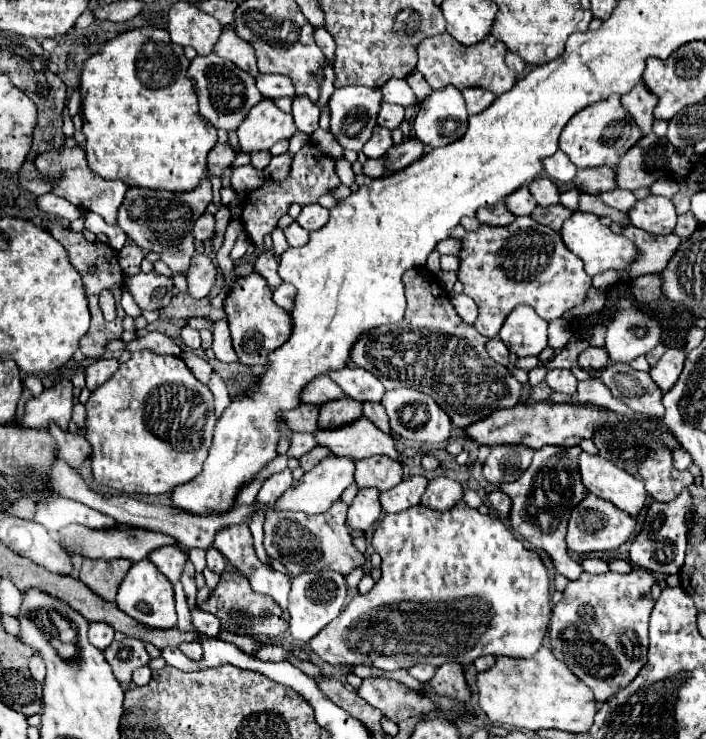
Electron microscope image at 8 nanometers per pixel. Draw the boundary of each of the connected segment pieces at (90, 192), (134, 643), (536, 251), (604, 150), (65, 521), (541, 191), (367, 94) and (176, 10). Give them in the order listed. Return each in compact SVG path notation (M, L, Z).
M81 147L69 149L53 149L49 153L43 153L35 159L35 165L39 169L41 175L45 177L57 177L57 183L53 185L53 195L67 199L71 205L75 205L77 209L85 209L85 211L93 211L99 213L107 225L117 225L117 209L123 203L127 185L123 181L107 181L95 173L91 173L87 159L85 159L85 151Z
M125 637L121 641L113 641L103 653L105 653L107 663L113 669L115 679L123 687L127 687L131 683L133 669L147 665L149 659L151 659L145 651L143 641L137 641L137 639L131 639L131 637Z
M517 217L507 227L479 227L475 233L465 233L461 239L461 251L459 251L459 281L463 283L463 293L469 295L479 309L479 317L475 321L475 329L493 339L505 317L513 311L517 305L531 305L539 317L545 321L559 319L565 311L579 305L585 299L587 289L591 287L591 277L583 269L583 261L579 261L577 255L573 255L561 241L561 235L545 225L539 225L531 217Z
M611 95L597 105L585 107L565 125L559 139L559 149L567 153L577 169L615 167L619 163L619 157L623 157L623 153L627 153L627 149L631 149L641 137L641 129L635 125L631 115L627 115L621 99L617 95Z
M65 497L47 499L37 505L35 521L41 523L47 531L59 531L67 525L85 525L91 529L107 529L113 527L117 521L113 517L105 517L103 513Z
M537 177L529 183L529 191L539 207L549 207L559 203L559 189L549 177Z
M367 87L335 89L329 101L331 133L341 147L361 151L369 141L381 105L381 91Z
M179 1L167 13L167 31L177 45L193 47L199 55L207 55L213 53L223 27L197 5Z

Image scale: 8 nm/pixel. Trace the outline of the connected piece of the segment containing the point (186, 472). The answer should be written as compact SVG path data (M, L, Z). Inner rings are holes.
M137 351L127 363L121 363L115 375L95 389L87 401L87 441L91 443L91 467L97 483L117 489L121 493L161 495L189 483L201 473L207 451L213 439L213 395L209 387L201 385L189 367L179 357L155 355L151 351Z

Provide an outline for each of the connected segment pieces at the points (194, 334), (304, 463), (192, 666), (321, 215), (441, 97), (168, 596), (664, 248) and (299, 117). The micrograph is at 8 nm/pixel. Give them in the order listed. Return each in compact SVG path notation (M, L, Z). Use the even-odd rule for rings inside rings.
M185 325L185 327L181 329L181 339L183 339L183 343L185 343L187 347L191 347L191 349L199 349L199 347L201 347L199 331L197 331L197 329L191 329L189 325Z
M315 447L315 449L311 449L309 453L305 453L305 455L299 459L299 465L301 465L303 471L309 471L309 469L313 469L323 457L329 457L329 455L331 455L329 449L325 449L325 447Z
M167 647L162 650L161 655L164 657L167 665L177 667L181 671L199 671L199 669L203 669L203 663L201 661L191 661L178 648Z
M311 203L301 209L301 215L295 221L307 231L317 231L327 223L327 219L329 219L329 211L323 209L319 203Z
M451 85L433 91L431 97L419 105L413 129L417 139L429 147L443 147L461 139L467 131L467 109L461 91Z
M141 559L127 571L125 579L119 585L117 605L123 613L153 629L171 629L177 623L173 585L171 581L167 581L167 577L163 577L163 573L159 573L159 569L149 559Z
M633 225L625 227L623 235L631 239L639 251L633 265L629 265L629 275L633 279L647 273L661 273L667 267L667 261L671 261L671 257L675 255L675 249L681 245L681 239L675 233L651 235Z
M295 97L293 103L293 119L299 131L311 135L319 127L319 107L309 101L309 97Z

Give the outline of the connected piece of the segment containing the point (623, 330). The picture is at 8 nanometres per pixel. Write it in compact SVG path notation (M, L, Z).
M621 299L617 303L617 311L609 321L607 333L605 333L605 349L609 351L611 361L629 363L639 355L647 355L659 343L661 343L661 325L653 317L649 317L645 311L641 311L633 299Z

